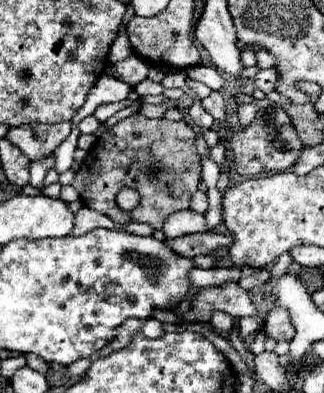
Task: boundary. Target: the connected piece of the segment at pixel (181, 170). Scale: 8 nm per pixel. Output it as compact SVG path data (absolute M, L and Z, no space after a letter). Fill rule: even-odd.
M133 114L101 134L77 170L73 188L79 192L83 206L109 216L117 224L135 220L161 230L167 216L189 208L191 196L199 190L201 156L197 154L195 138L197 134L187 122L149 120L143 114ZM125 186L141 194L141 202L131 214L123 212L115 202L117 192Z

